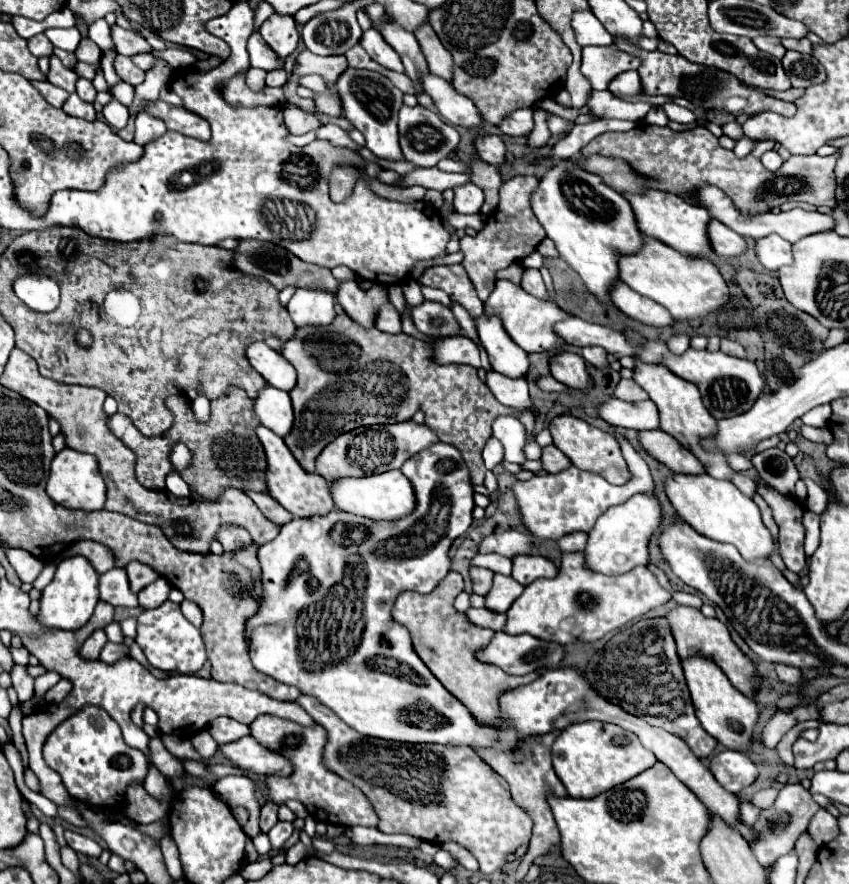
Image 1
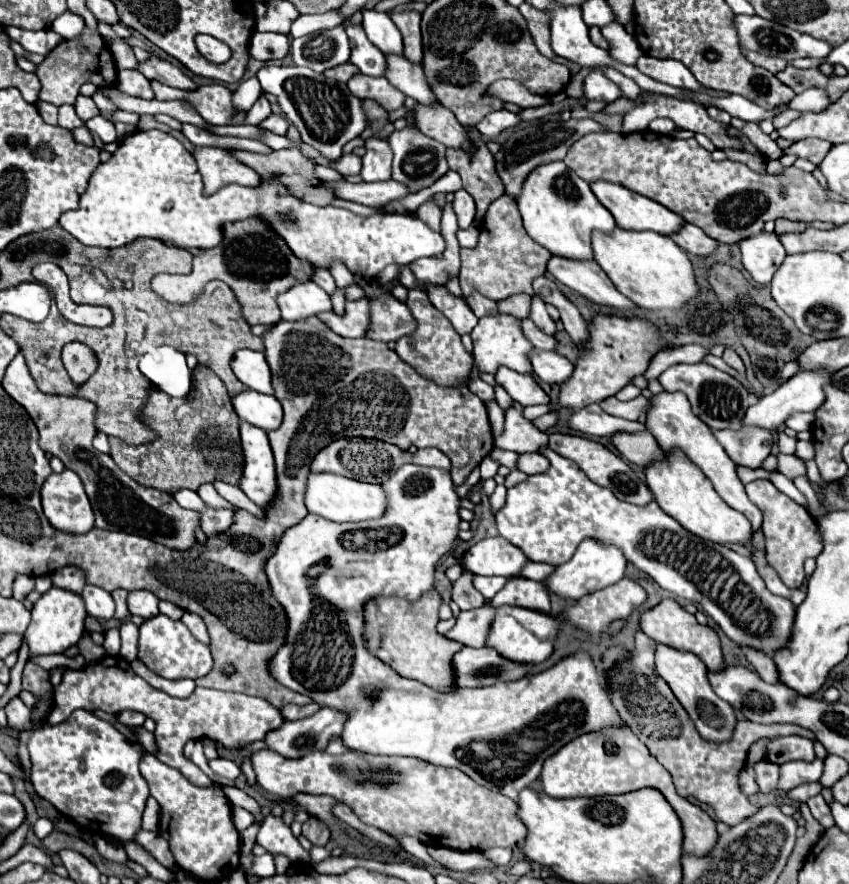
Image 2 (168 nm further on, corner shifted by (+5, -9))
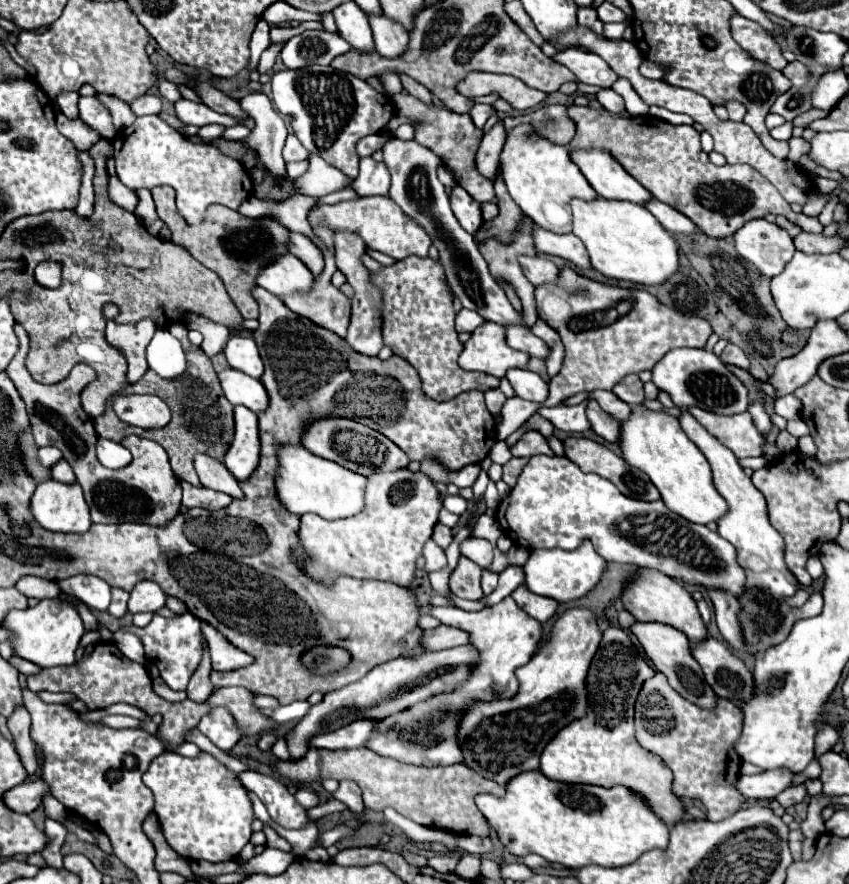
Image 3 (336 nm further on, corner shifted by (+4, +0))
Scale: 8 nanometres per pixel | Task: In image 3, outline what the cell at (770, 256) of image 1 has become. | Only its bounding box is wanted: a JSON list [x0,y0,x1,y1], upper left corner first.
[735,220,795,278]

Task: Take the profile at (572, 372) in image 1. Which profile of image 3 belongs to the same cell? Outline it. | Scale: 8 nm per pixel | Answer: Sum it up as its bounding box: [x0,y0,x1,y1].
[505,326,547,358]

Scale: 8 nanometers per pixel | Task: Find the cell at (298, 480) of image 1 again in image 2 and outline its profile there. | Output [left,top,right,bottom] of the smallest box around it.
[240,423,276,509]

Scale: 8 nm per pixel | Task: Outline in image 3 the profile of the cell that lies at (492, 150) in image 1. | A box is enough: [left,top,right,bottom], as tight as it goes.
[399,74,431,104]

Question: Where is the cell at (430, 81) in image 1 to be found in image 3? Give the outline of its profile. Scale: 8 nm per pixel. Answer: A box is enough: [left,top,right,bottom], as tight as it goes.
[367,14,409,58]

